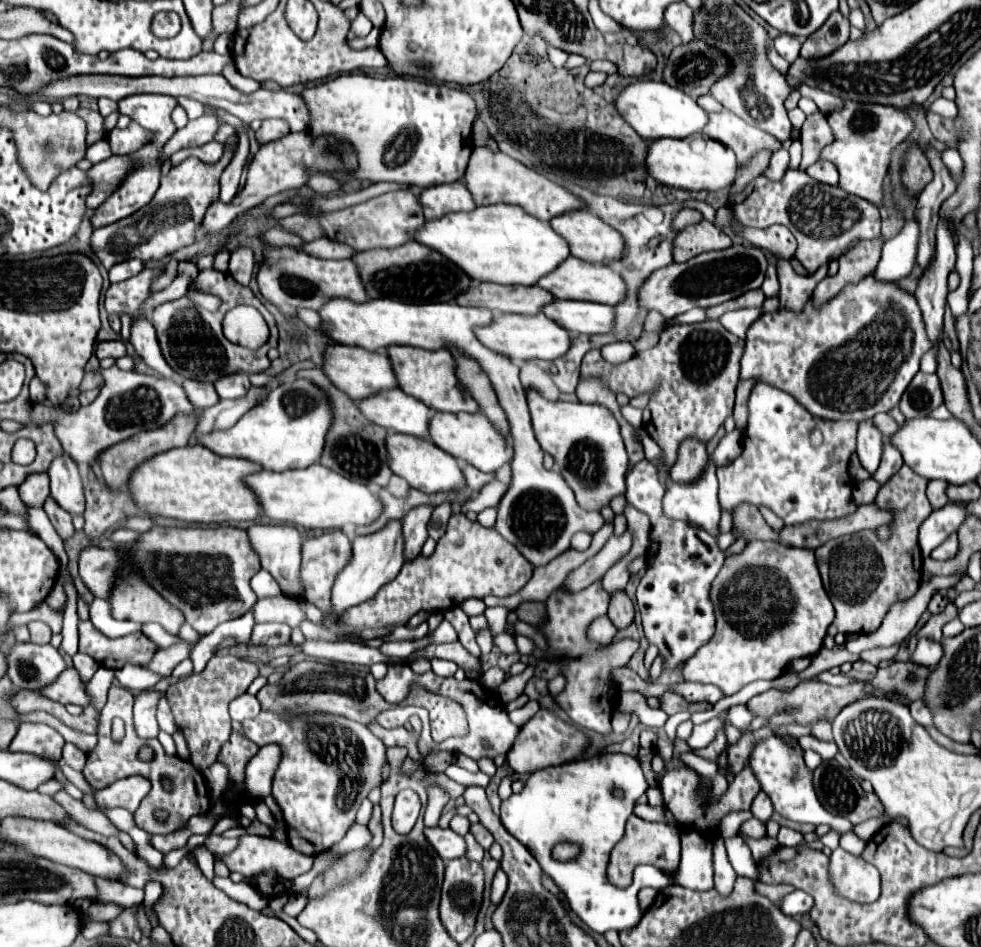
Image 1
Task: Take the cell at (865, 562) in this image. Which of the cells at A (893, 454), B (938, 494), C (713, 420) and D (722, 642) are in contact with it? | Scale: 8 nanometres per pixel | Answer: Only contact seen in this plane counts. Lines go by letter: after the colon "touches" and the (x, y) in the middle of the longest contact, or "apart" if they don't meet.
A: touches (893, 473)
B: touches (927, 497)
C: apart
D: touches (825, 591)

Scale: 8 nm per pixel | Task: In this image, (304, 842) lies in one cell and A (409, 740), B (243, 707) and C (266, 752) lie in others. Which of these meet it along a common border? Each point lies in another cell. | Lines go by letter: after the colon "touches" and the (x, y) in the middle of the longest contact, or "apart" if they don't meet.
A: touches (377, 737)
B: touches (252, 718)
C: touches (278, 764)

